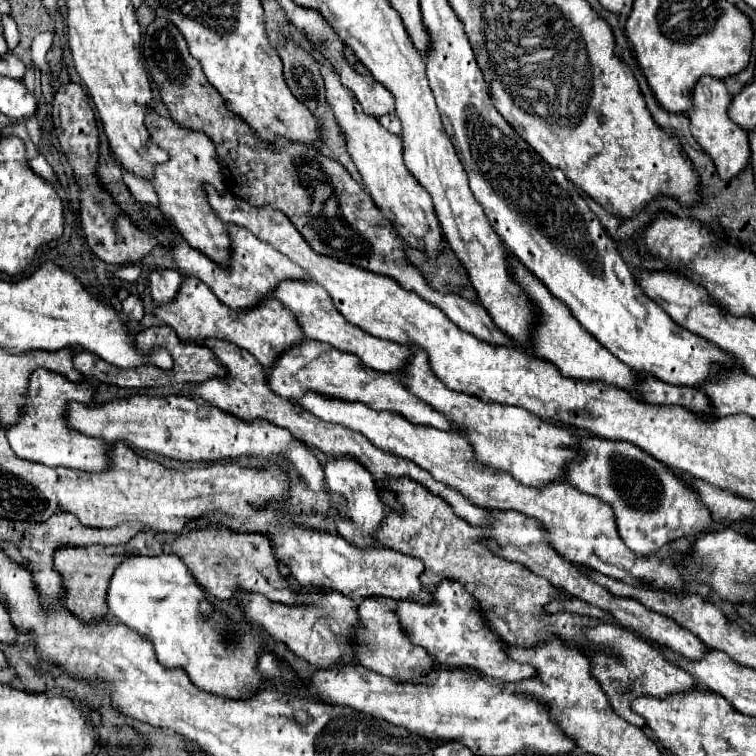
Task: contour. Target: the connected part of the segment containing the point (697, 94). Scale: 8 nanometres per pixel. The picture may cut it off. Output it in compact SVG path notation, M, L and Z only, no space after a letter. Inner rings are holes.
M705 75L695 83L693 109L689 111L691 135L701 145L701 149L713 159L719 177L725 181L741 173L749 161L749 137L741 127L737 127L733 121L727 119L729 103L731 103L731 93L727 91L725 83L721 79Z

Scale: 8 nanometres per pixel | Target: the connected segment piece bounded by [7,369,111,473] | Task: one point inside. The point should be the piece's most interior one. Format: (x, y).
(43, 435)

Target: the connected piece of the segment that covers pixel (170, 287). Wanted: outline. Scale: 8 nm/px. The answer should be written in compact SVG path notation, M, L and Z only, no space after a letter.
M155 269L149 275L149 285L151 285L151 295L157 305L167 305L169 301L175 301L179 287L183 283L183 275L171 269Z

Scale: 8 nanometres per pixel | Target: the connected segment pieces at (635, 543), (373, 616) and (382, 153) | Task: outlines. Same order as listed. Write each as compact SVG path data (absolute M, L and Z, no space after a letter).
M581 437L581 457L567 467L565 479L579 491L597 495L613 507L621 539L639 555L653 555L669 541L709 529L705 515L697 511L697 499L673 479L673 473L661 461L625 441Z
M365 599L359 605L359 617L363 623L363 629L357 633L357 655L363 667L393 679L423 677L435 667L437 661L427 653L427 649L411 643L409 635L405 635L401 623L397 621L399 617L387 605L377 603L375 599Z
M319 61L319 67L325 79L325 87L327 87L327 103L333 107L335 117L341 129L345 131L349 155L353 157L369 195L373 197L377 207L383 211L383 215L393 221L399 235L413 249L423 251L427 257L435 259L443 251L443 231L433 211L429 193L413 179L413 175L405 171L403 157L401 157L403 155L401 137L385 131L375 117L365 115L361 107L357 107L357 101L353 99L351 91L341 85L341 81L337 79L337 73L327 63Z

